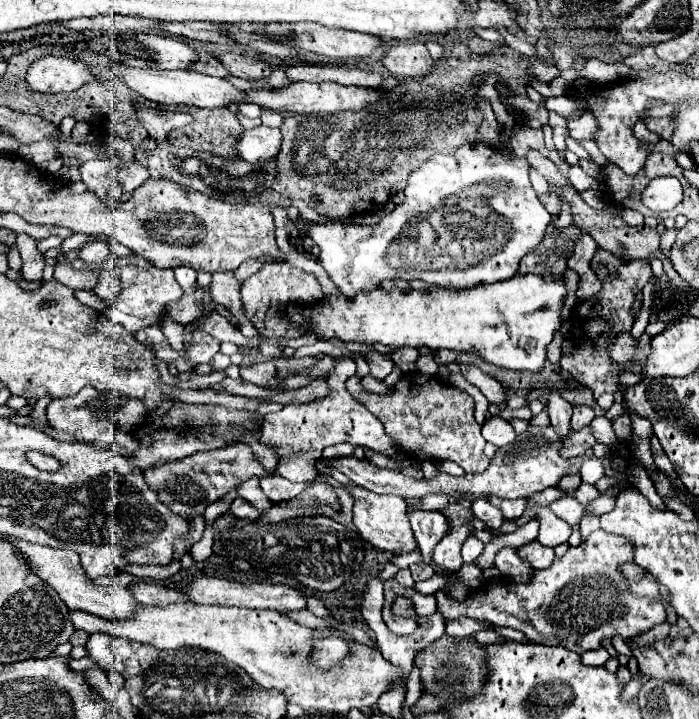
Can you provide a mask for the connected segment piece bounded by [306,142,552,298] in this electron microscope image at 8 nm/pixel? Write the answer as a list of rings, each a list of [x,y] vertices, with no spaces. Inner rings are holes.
[[[480,142],[476,144],[464,144],[460,146],[454,154],[434,154],[430,156],[418,170],[414,170],[408,178],[408,186],[404,190],[406,194],[406,200],[404,204],[396,206],[390,214],[386,214],[378,224],[374,226],[366,226],[366,224],[340,224],[340,222],[328,222],[328,224],[306,224],[308,226],[308,232],[314,240],[314,244],[318,244],[320,248],[320,264],[322,268],[328,272],[330,280],[340,288],[340,292],[344,292],[344,298],[354,298],[356,292],[372,292],[376,288],[380,288],[380,282],[382,280],[424,280],[436,288],[472,288],[472,286],[478,286],[478,284],[488,284],[488,282],[498,282],[498,280],[508,280],[516,274],[518,266],[520,266],[520,260],[530,254],[542,240],[544,236],[544,230],[546,226],[552,222],[552,216],[548,214],[548,210],[540,204],[532,184],[530,184],[529,177],[529,164],[526,158],[513,157],[504,154],[502,150],[498,148],[490,148],[490,146],[484,146]]]

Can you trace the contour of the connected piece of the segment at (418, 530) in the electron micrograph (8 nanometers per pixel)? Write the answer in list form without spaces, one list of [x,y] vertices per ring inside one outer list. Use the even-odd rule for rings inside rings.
[[[408,510],[408,518],[425,563],[431,565],[435,573],[452,576],[454,570],[440,568],[431,559],[432,550],[442,540],[442,536],[446,536],[450,530],[450,524],[446,522],[446,518],[440,512],[424,512],[424,510],[418,510],[418,512]]]

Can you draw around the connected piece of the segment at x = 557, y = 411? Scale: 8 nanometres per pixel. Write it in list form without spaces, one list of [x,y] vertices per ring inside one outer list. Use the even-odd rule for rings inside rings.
[[[550,392],[548,410],[550,410],[550,422],[552,422],[552,428],[556,428],[556,434],[558,434],[560,438],[568,438],[568,436],[572,434],[572,428],[570,428],[572,404],[566,402],[564,398],[560,398],[556,392]]]

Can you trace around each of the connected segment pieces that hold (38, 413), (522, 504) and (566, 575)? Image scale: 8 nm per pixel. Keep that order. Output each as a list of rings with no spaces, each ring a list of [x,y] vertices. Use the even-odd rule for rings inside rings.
[[[44,396],[44,398],[40,398],[36,404],[34,404],[34,410],[32,410],[32,418],[34,418],[34,422],[40,426],[40,430],[48,430],[48,424],[46,424],[46,406],[52,402],[52,396]]]
[[[492,496],[490,502],[502,510],[504,520],[514,520],[514,518],[522,516],[522,512],[524,512],[526,506],[528,506],[528,500],[526,500],[526,498],[520,498],[520,500],[504,500],[504,498]]]
[[[592,532],[586,542],[582,542],[576,548],[570,548],[564,558],[556,558],[550,568],[536,570],[530,584],[520,584],[508,578],[498,578],[494,582],[486,582],[484,588],[474,590],[474,594],[468,600],[458,601],[446,596],[444,590],[435,593],[437,608],[446,618],[458,618],[468,616],[476,620],[486,620],[494,626],[510,626],[514,630],[524,632],[530,642],[534,644],[546,644],[546,646],[564,646],[570,648],[576,654],[582,654],[586,650],[600,648],[604,638],[612,638],[614,634],[620,634],[624,640],[630,640],[632,636],[646,632],[648,628],[654,628],[666,620],[666,606],[658,600],[644,600],[638,596],[632,596],[624,584],[624,576],[620,576],[618,566],[624,562],[632,562],[632,544],[624,540],[624,536],[608,536],[606,532]]]

